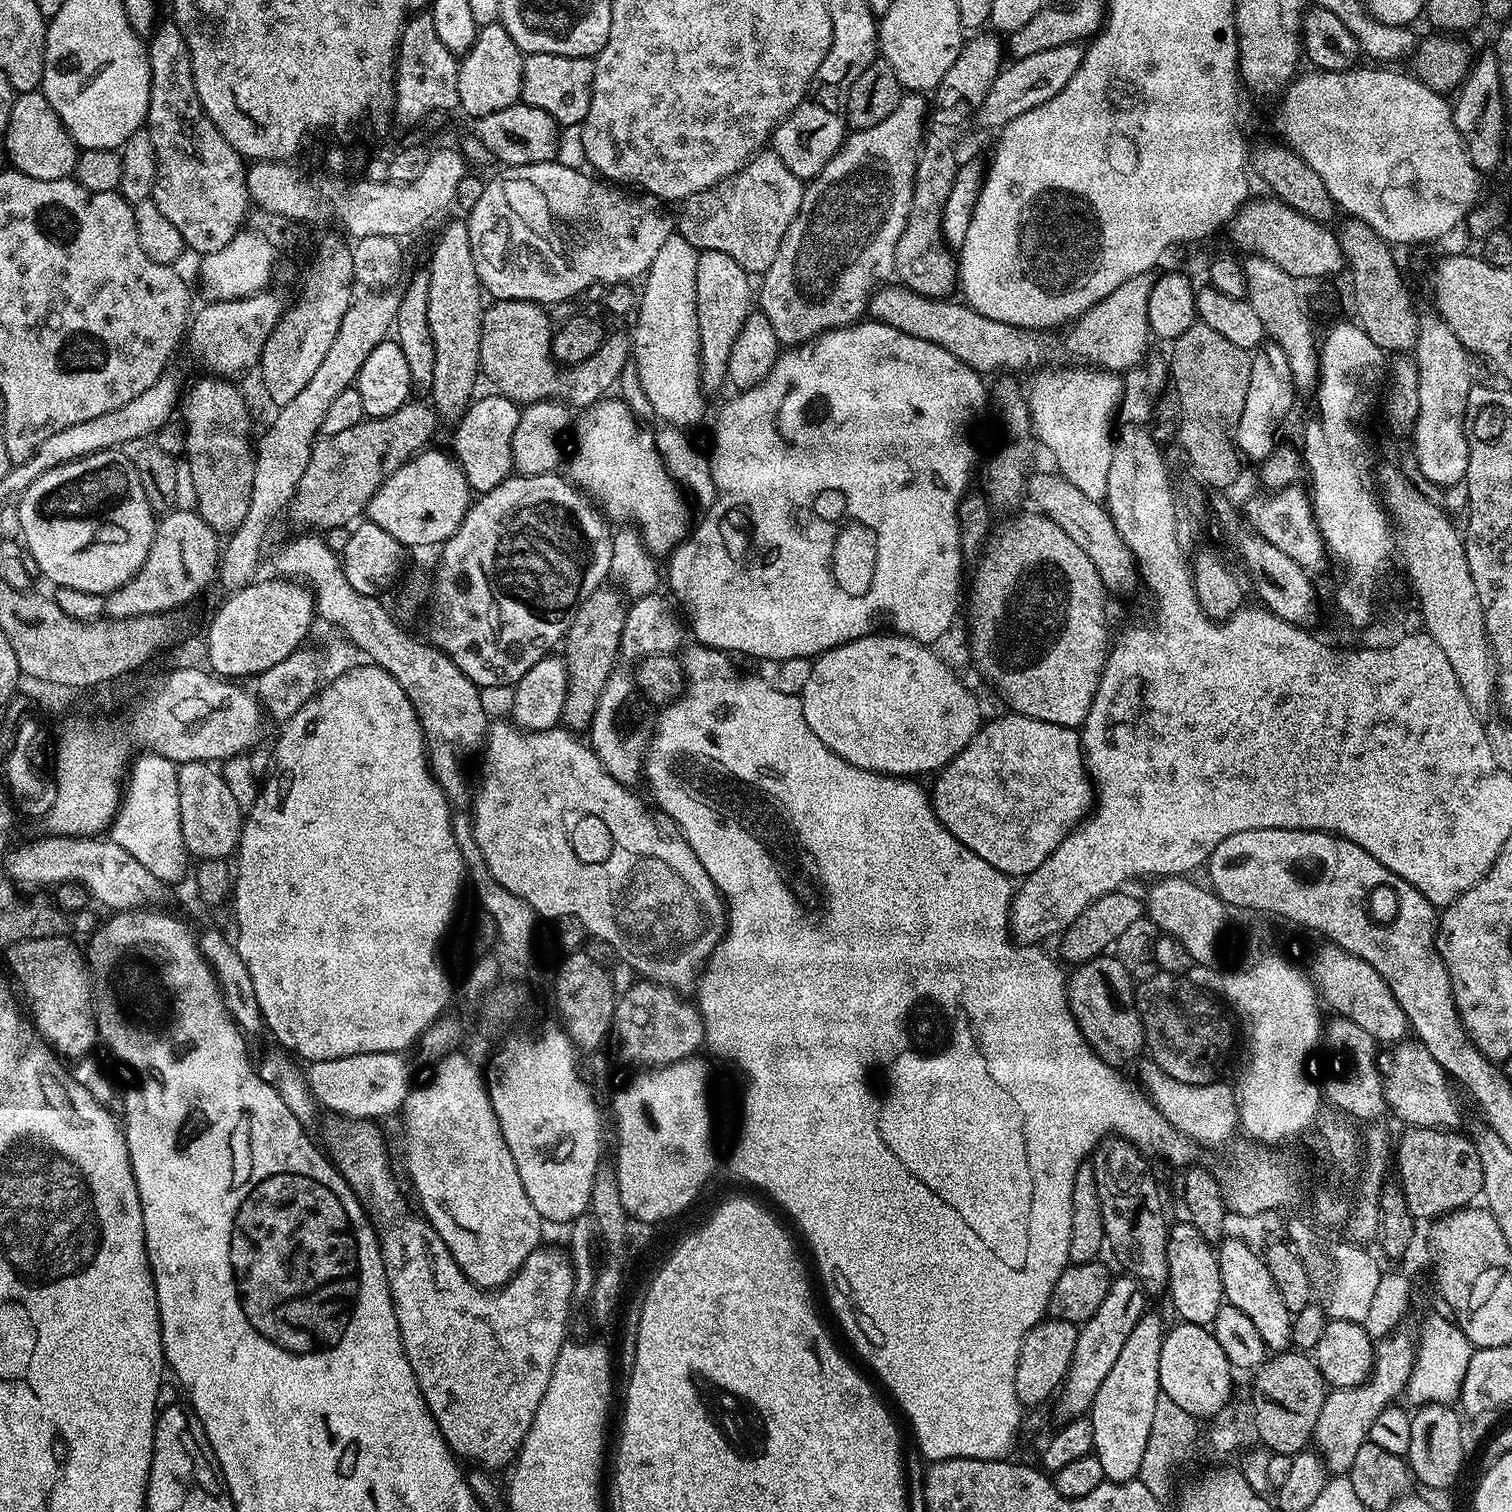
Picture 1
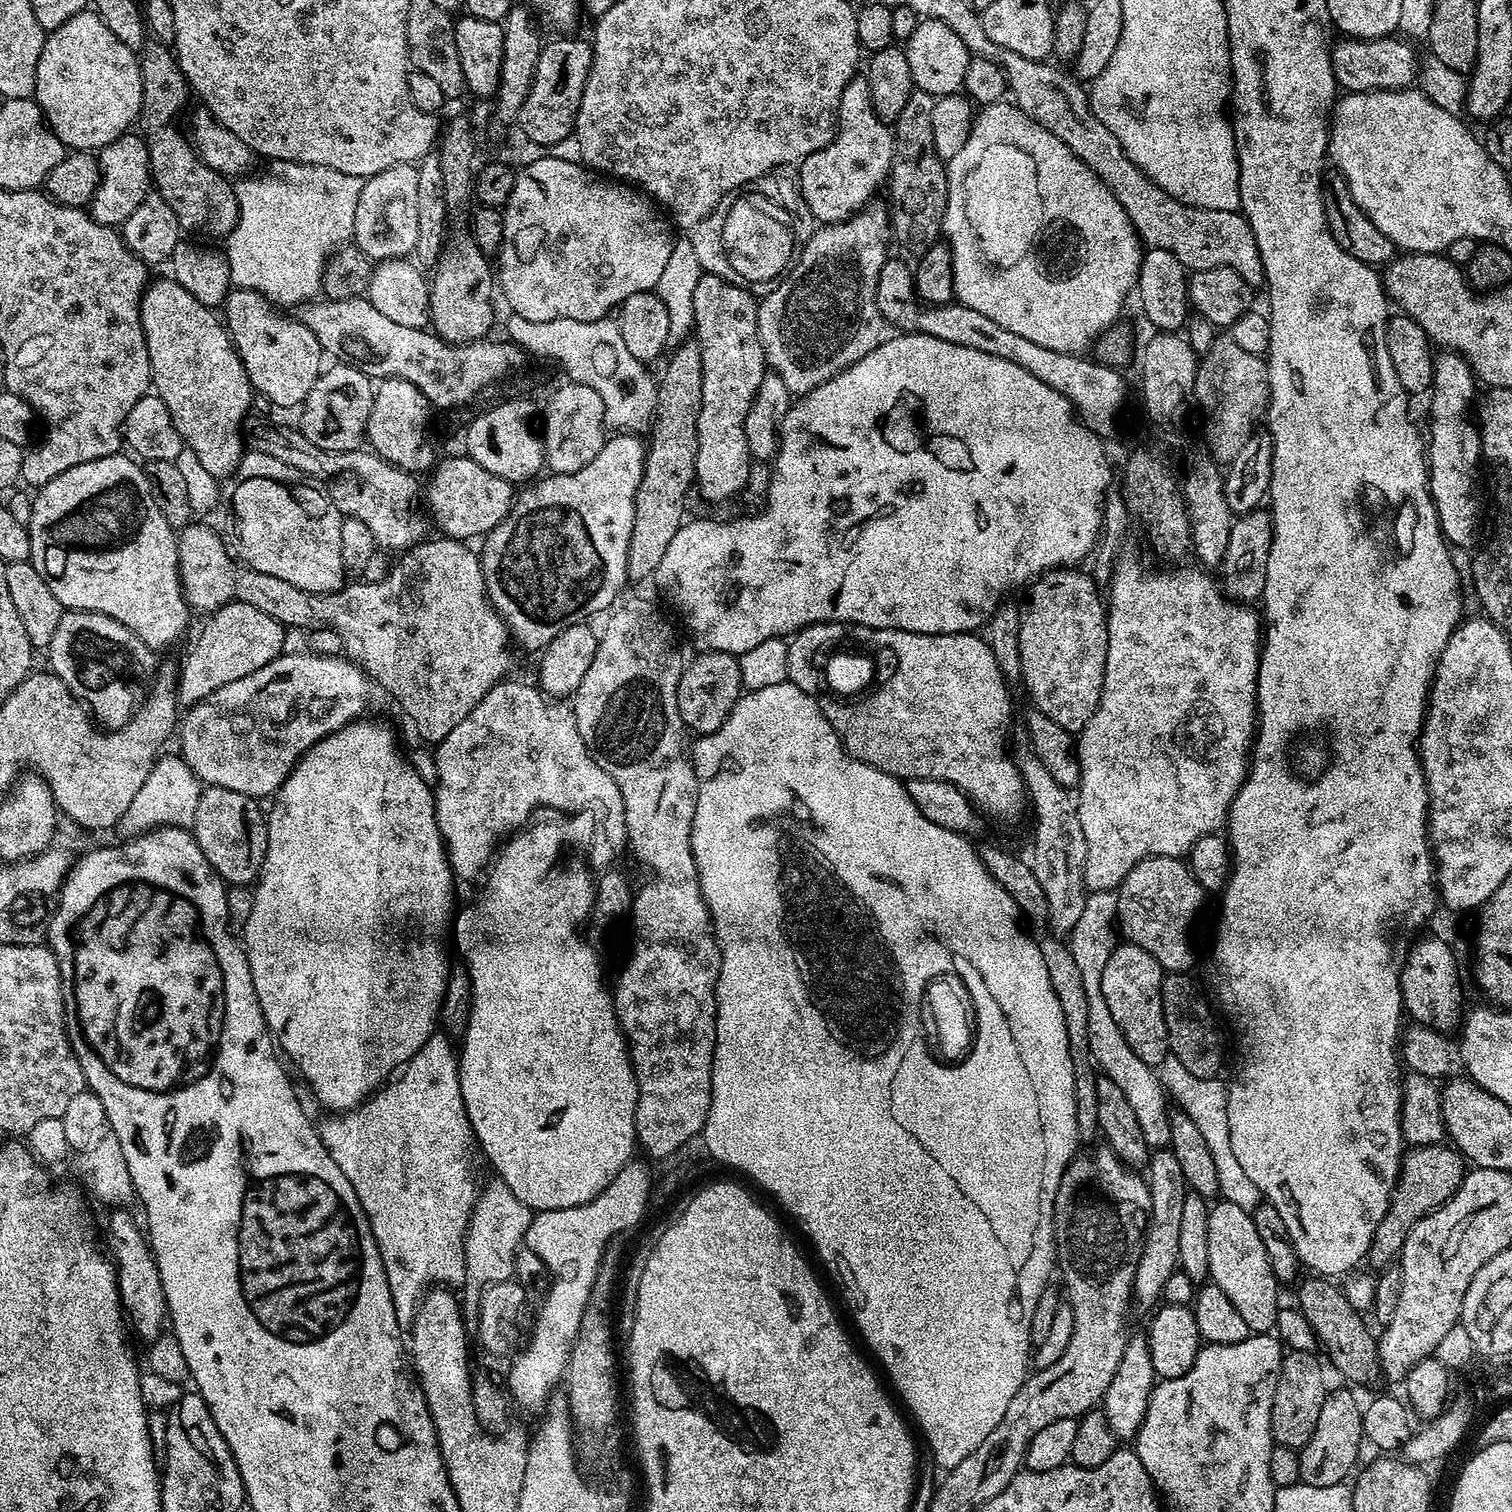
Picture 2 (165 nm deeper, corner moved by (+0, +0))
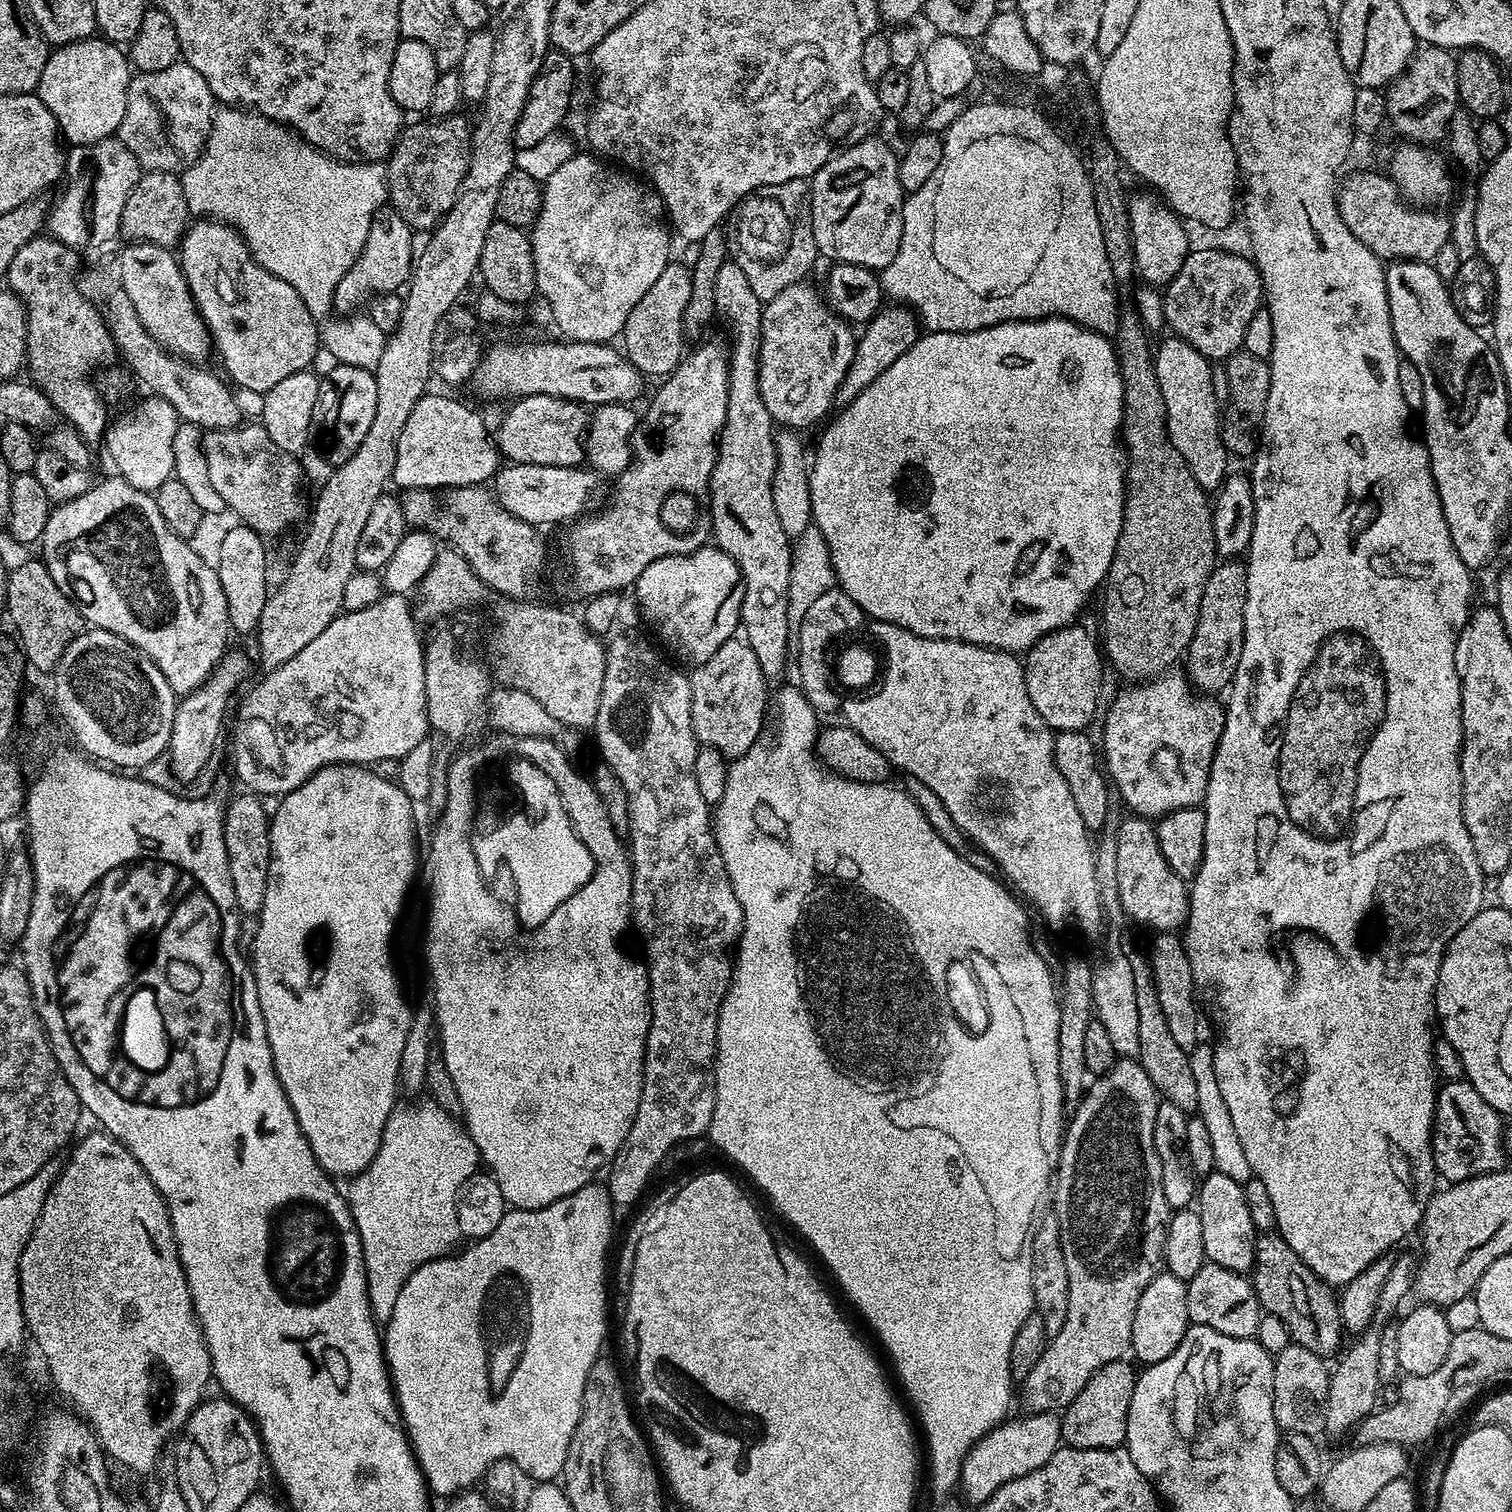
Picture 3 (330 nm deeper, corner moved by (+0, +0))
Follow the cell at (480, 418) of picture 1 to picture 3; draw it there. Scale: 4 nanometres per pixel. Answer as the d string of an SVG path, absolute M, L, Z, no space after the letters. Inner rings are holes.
M534 394L519 397L512 406L501 418L500 425L494 428L496 447L505 461L563 468L575 468L585 463L586 429L590 424L585 405L557 396Z

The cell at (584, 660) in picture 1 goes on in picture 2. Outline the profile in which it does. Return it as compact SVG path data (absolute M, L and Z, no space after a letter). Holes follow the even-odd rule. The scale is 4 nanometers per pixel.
M694 338L685 339L671 352L663 361L664 373L658 376L656 411L650 425L652 441L648 440L646 444L644 473L634 498L634 530L630 530L628 551L628 575L633 581L655 573L666 554L666 546L670 546L674 534L678 534L680 525L685 523L684 502L688 490L692 490L696 483L698 414L702 410L702 354Z

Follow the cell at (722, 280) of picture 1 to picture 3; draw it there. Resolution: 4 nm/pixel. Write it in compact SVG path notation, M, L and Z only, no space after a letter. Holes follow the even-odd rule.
M726 262L718 270L718 282L714 286L716 315L728 327L732 335L732 344L728 353L728 401L726 402L726 420L720 430L720 439L716 446L716 461L712 477L708 482L708 503L712 506L712 536L715 547L721 548L734 562L744 581L744 593L740 603L740 628L743 639L748 641L750 650L758 657L758 666L762 666L765 681L780 680L784 667L790 663L790 625L788 622L788 587L790 586L790 566L792 565L793 541L782 530L778 514L774 510L772 479L776 465L776 437L774 421L766 410L760 394L760 327L764 309L758 294L750 290L742 266Z

